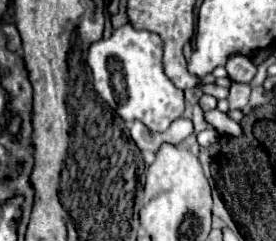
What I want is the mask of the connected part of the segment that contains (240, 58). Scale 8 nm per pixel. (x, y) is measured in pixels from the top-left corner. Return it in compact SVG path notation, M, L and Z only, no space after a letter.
M232 55L226 63L228 77L236 83L250 83L256 75L256 65L244 55Z

